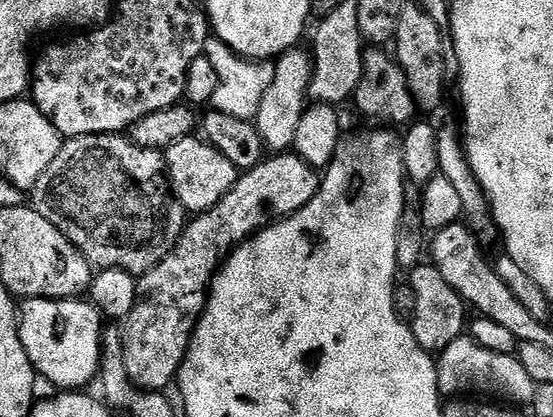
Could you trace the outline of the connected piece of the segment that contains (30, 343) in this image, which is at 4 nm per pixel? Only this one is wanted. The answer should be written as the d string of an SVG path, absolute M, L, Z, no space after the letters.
M30 297L19 305L21 342L34 370L45 376L61 391L81 391L101 368L101 335L103 314L85 299L52 301L46 297Z

